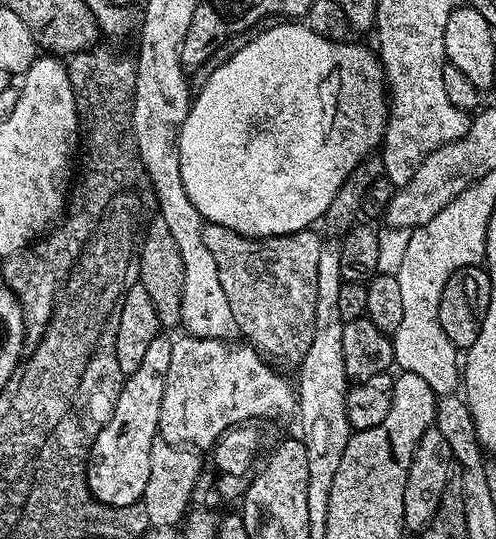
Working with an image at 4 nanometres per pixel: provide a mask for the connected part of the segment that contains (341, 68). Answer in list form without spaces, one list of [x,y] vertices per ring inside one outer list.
[[[279,21],[276,27],[263,31],[260,35],[252,34],[248,38],[245,49],[233,53],[221,69],[213,73],[213,77],[202,80],[200,89],[191,100],[185,121],[179,130],[179,160],[181,161],[181,181],[185,185],[185,193],[189,193],[189,201],[202,215],[204,220],[217,225],[225,225],[225,229],[233,229],[237,233],[253,239],[270,239],[273,235],[281,235],[288,231],[306,231],[318,219],[327,214],[329,205],[333,205],[333,197],[337,197],[337,189],[357,169],[357,165],[372,154],[382,144],[383,134],[387,128],[389,99],[385,94],[385,72],[379,56],[374,50],[362,47],[352,41],[326,39],[313,29],[299,21]]]

